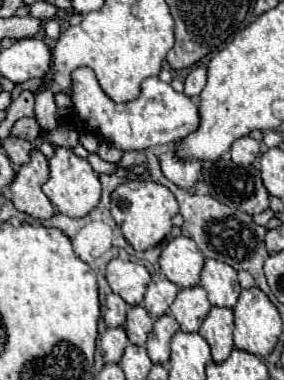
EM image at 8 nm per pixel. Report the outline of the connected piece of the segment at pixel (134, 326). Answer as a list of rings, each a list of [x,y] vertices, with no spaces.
[[[140,304],[138,306],[130,306],[130,310],[128,310],[128,324],[126,324],[124,330],[126,330],[128,340],[132,344],[142,346],[146,342],[146,336],[152,330],[152,318],[146,312],[144,306],[140,306]]]

